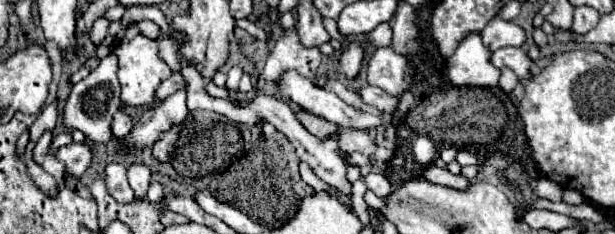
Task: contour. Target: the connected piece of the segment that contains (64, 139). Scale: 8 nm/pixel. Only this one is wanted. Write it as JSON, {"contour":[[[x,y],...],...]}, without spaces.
{"contour":[[[59,133],[59,135],[55,135],[53,137],[53,143],[49,147],[49,155],[55,155],[55,151],[59,151],[63,145],[69,145],[71,141],[73,141],[71,133]]]}

